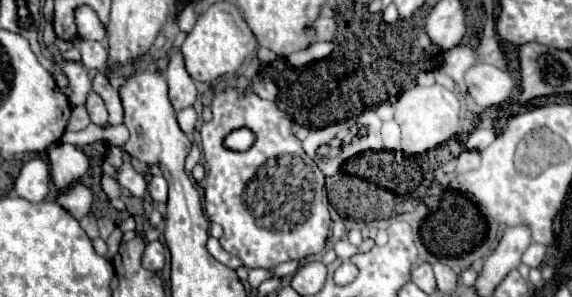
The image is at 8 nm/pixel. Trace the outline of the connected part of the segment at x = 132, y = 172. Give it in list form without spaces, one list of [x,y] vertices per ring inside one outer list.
[[[124,153],[124,165],[120,167],[118,183],[120,183],[122,187],[126,187],[134,197],[144,197],[144,193],[146,193],[146,181],[144,181],[144,177],[132,167],[128,153]]]

